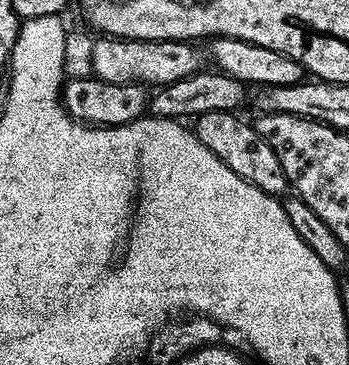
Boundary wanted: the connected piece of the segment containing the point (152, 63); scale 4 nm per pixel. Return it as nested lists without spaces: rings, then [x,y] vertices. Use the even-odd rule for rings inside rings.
[[[100,40],[93,50],[92,70],[99,81],[107,84],[129,83],[136,66],[146,69],[146,78],[150,82],[162,82],[169,86],[184,81],[189,76],[195,76],[201,71],[200,56],[193,45],[183,41],[131,41],[124,43],[117,40]],[[102,41],[102,42],[101,42]]]

